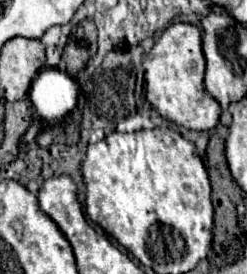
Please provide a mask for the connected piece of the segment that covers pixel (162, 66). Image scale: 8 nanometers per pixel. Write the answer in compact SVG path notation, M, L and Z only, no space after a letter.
M172 23L145 57L145 93L150 105L168 121L196 131L210 131L220 121L220 105L204 89L206 59L202 53L202 29L188 23Z

